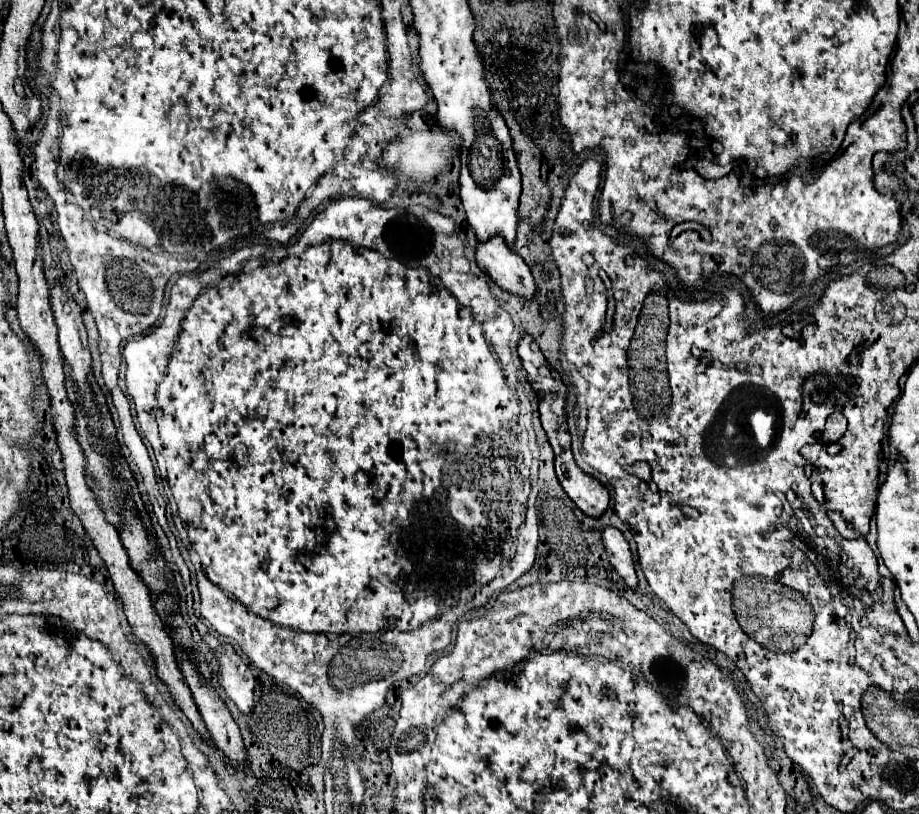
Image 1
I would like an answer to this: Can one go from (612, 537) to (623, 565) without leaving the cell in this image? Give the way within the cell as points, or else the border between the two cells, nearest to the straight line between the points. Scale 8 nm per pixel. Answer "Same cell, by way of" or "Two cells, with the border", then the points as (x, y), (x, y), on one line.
Same cell, by way of (621, 552)

